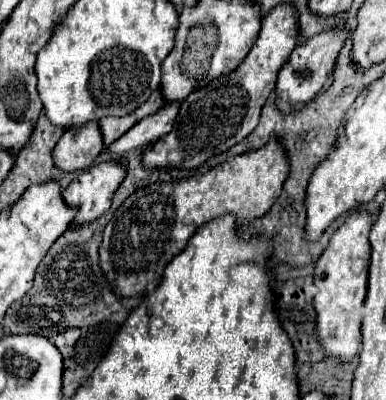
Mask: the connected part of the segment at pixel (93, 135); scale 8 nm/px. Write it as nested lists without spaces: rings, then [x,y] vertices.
[[[90,121],[90,125],[82,125],[82,129],[66,129],[54,147],[52,157],[56,169],[70,173],[94,165],[94,159],[102,153],[102,149],[104,143],[98,133],[98,123]]]

